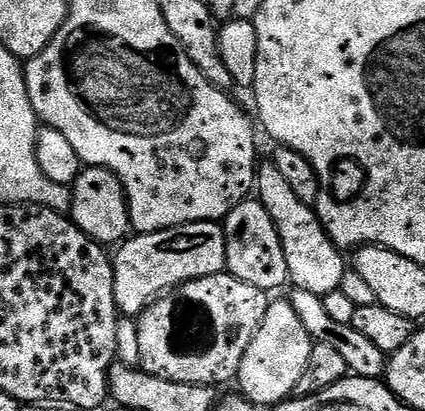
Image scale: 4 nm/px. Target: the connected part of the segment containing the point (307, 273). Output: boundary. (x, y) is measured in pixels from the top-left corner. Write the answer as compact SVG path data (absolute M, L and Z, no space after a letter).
M274 160L260 164L257 169L254 188L257 200L269 211L269 219L273 219L273 227L277 227L277 235L281 235L281 251L285 251L285 267L287 280L294 288L309 291L320 299L339 289L341 279L349 272L349 265L343 262L344 250L329 239L318 213L312 206L301 203L297 195L289 187L289 182L275 166Z

